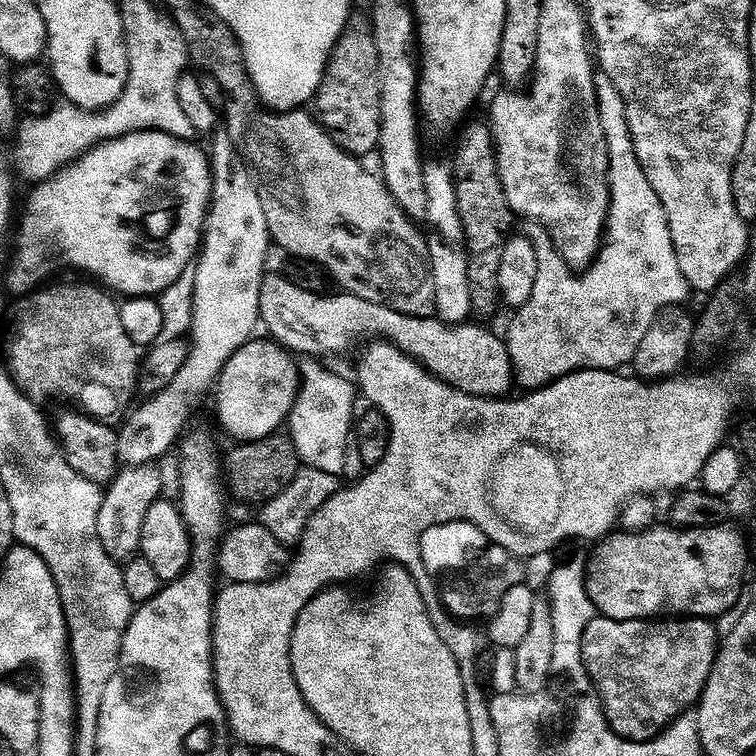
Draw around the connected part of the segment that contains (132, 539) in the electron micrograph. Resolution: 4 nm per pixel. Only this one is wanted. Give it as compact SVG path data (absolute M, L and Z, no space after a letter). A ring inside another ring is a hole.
M155 463L121 467L101 495L95 532L112 559L127 559L139 549L142 518L153 501L161 495L160 472L156 467Z

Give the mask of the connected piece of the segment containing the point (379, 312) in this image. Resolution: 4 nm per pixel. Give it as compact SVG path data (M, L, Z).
M265 275L260 286L259 323L268 327L267 335L277 344L283 344L293 354L303 354L325 358L331 352L344 352L359 336L385 336L386 339L408 357L416 360L425 372L432 373L442 382L475 396L503 396L514 384L512 360L503 339L500 340L480 322L447 324L444 320L431 316L407 316L401 312L390 310L384 304L375 304L369 300L358 298L343 290L337 296L319 296L284 276Z

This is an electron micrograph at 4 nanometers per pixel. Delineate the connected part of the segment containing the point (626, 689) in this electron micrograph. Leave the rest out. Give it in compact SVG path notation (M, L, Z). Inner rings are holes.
M594 614L582 630L581 658L591 677L591 685L604 707L604 717L616 732L625 738L648 738L665 727L684 708L695 705L700 699L706 678L712 669L718 647L718 632L711 619L641 618L619 620Z

